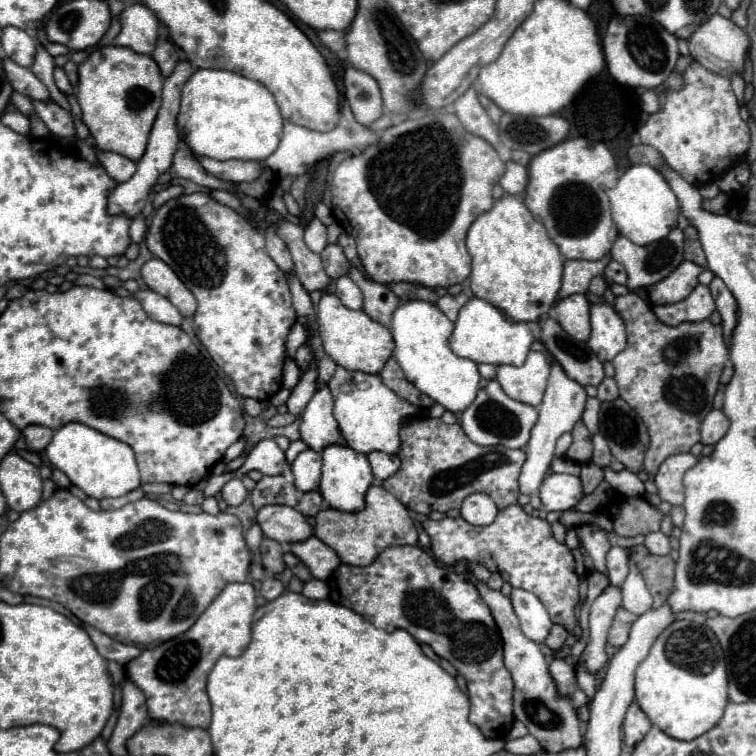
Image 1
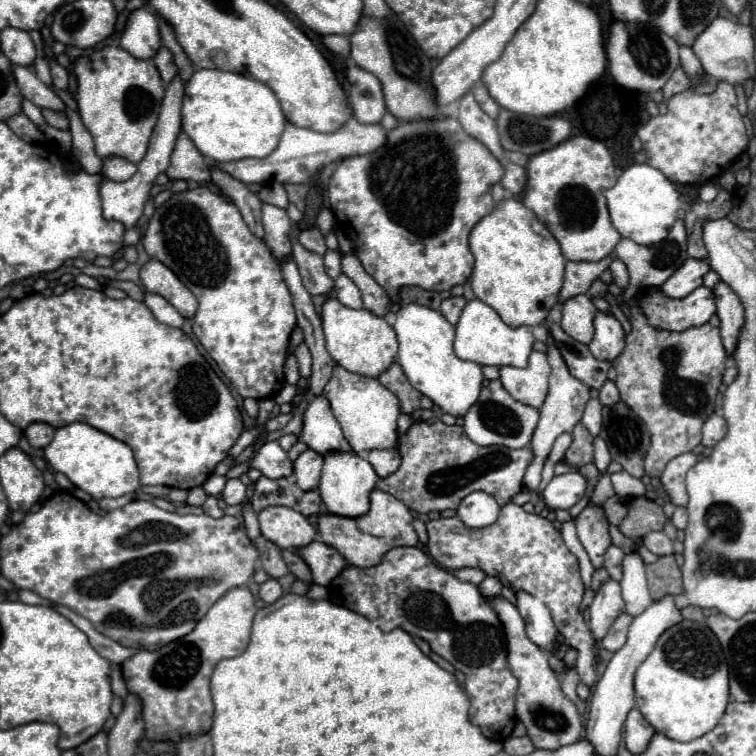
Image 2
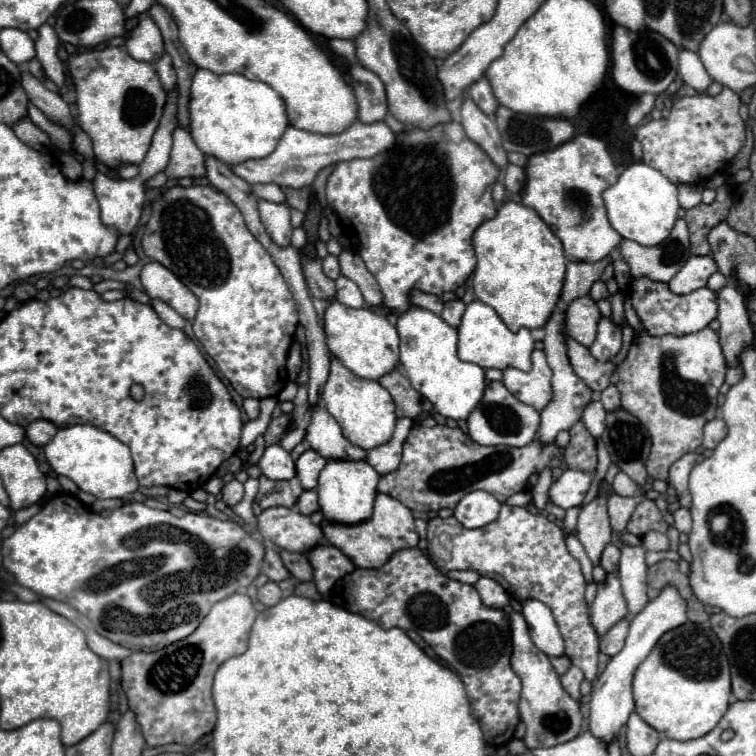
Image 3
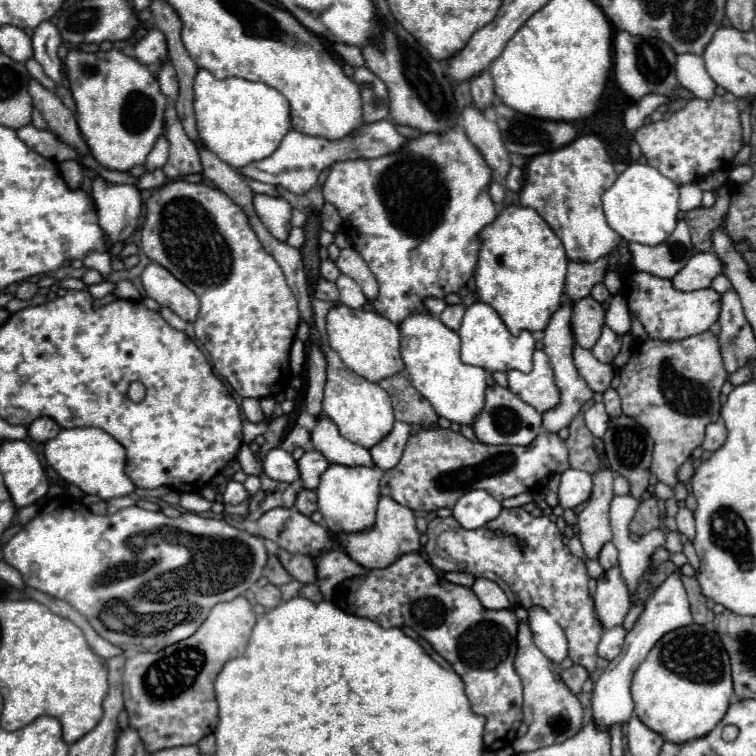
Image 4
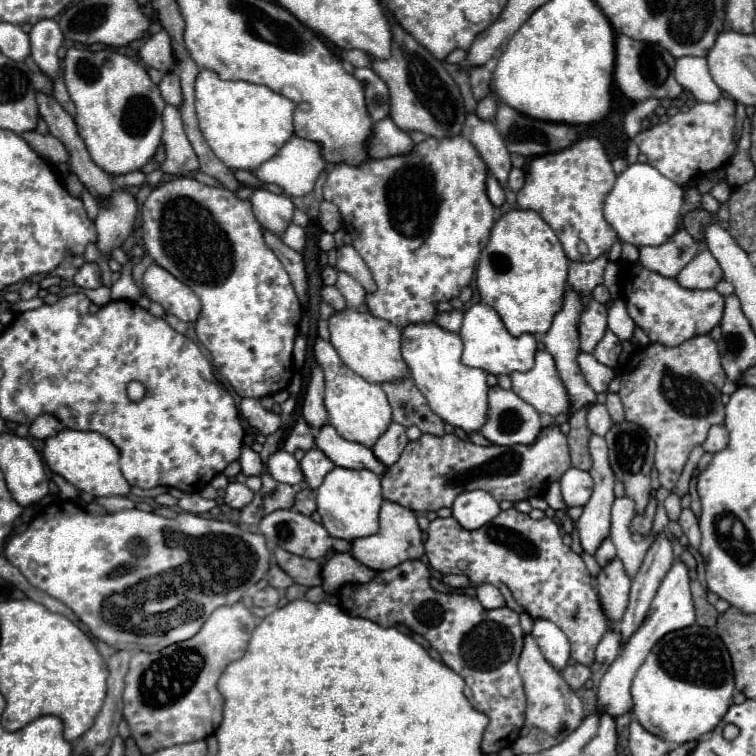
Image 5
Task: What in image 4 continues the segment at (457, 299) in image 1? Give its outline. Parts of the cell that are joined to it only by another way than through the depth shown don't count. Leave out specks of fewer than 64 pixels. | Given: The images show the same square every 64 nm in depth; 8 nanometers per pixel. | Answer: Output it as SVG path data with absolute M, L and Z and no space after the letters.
M446 306L446 310L438 318L450 330L458 330L462 324L462 318L464 318L464 310L466 310L464 306Z

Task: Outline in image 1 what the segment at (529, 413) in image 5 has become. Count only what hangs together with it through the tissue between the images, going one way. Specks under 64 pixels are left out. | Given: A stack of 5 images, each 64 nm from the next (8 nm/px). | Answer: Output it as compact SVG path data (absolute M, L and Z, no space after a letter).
M490 380L486 388L478 392L476 400L462 412L460 424L466 436L480 446L502 444L506 448L524 448L530 440L530 430L534 428L536 420L538 420L538 410L534 406L512 400L508 394L504 394L498 380Z

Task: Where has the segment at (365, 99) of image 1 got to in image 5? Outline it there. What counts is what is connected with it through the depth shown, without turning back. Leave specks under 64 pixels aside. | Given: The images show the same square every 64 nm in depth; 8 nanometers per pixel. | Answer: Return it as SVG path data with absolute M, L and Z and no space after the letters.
M356 68L354 76L364 84L366 104L372 114L372 120L378 122L386 118L390 104L388 104L388 86L384 84L384 80L372 68Z

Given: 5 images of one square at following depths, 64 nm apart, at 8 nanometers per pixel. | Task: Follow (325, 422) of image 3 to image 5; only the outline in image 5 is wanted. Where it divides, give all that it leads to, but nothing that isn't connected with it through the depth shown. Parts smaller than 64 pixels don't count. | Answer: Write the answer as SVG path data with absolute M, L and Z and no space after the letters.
M330 424L318 430L316 434L316 446L322 448L322 452L340 468L350 468L350 470L372 470L374 474L382 476L388 472L388 466L384 466L374 452L368 446L344 440L334 432Z

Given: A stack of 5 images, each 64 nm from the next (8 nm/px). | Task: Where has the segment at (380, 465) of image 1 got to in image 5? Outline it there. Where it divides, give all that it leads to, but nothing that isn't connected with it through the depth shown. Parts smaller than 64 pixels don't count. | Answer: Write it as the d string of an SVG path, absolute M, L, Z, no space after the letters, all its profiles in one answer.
M392 422L388 430L378 438L378 442L372 446L372 452L378 460L382 460L386 466L392 466L398 458L400 452L406 448L408 438L406 438L406 428Z

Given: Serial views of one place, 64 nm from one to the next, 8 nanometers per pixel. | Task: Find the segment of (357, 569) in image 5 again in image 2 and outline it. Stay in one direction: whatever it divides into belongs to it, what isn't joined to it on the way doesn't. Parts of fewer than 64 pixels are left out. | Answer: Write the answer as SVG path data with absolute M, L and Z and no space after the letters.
M312 542L304 548L300 548L298 554L310 566L314 584L318 584L318 586L328 586L348 566L344 556L336 548L324 544L324 542Z

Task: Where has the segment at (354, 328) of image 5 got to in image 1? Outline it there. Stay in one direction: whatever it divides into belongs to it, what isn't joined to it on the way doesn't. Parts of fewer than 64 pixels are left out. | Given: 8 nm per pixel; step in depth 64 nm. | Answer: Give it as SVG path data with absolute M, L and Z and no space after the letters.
M336 294L322 296L316 308L316 316L320 324L320 336L324 340L324 350L338 366L346 370L360 370L366 374L380 374L396 346L392 332L386 326L372 320L364 310L346 308Z

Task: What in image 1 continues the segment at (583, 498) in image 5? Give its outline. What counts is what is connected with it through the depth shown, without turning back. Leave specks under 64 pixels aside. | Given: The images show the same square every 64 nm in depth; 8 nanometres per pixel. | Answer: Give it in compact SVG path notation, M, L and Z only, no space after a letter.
M550 474L540 486L542 506L552 512L574 508L582 500L582 480L572 474Z

